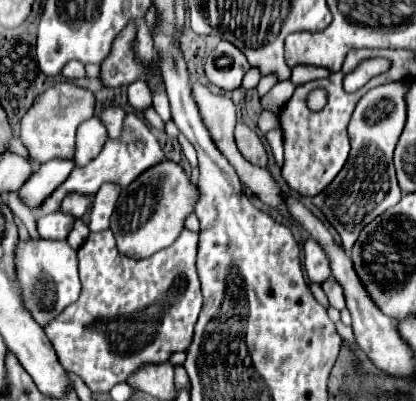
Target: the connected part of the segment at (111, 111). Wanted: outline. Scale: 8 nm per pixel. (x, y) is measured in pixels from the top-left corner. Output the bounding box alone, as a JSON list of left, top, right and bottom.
[100,106,126,138]

